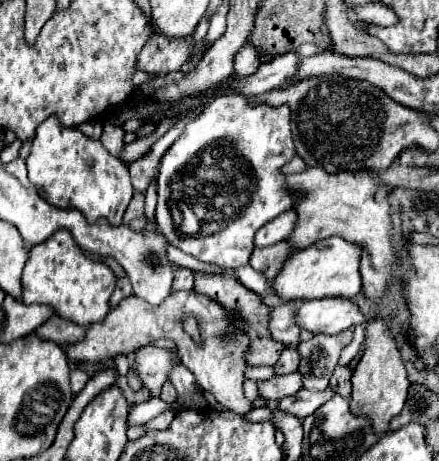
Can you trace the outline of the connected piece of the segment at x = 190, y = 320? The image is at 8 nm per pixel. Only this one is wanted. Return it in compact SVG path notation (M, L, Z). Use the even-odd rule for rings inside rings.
M186 317L184 319L184 329L186 333L190 333L190 337L196 341L196 343L202 343L202 335L200 335L200 325L198 325L198 319L196 317Z

